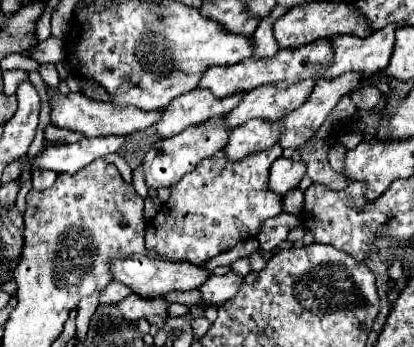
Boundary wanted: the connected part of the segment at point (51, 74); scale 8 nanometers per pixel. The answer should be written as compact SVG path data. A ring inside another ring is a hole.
M46 63L46 65L40 65L40 75L42 75L42 79L44 79L44 83L46 85L50 85L52 89L58 89L60 87L60 75L58 75L58 71L56 71L56 67L52 65L52 63Z

